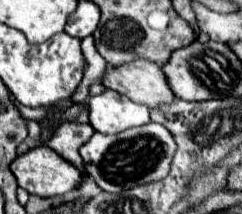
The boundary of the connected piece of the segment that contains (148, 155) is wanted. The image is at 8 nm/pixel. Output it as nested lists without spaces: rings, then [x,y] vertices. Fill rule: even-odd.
[[[149,122],[145,126],[129,128],[115,136],[105,136],[95,132],[85,146],[81,146],[81,156],[89,176],[97,182],[101,190],[123,192],[137,184],[157,182],[169,174],[169,166],[175,154],[175,140],[163,124]]]

